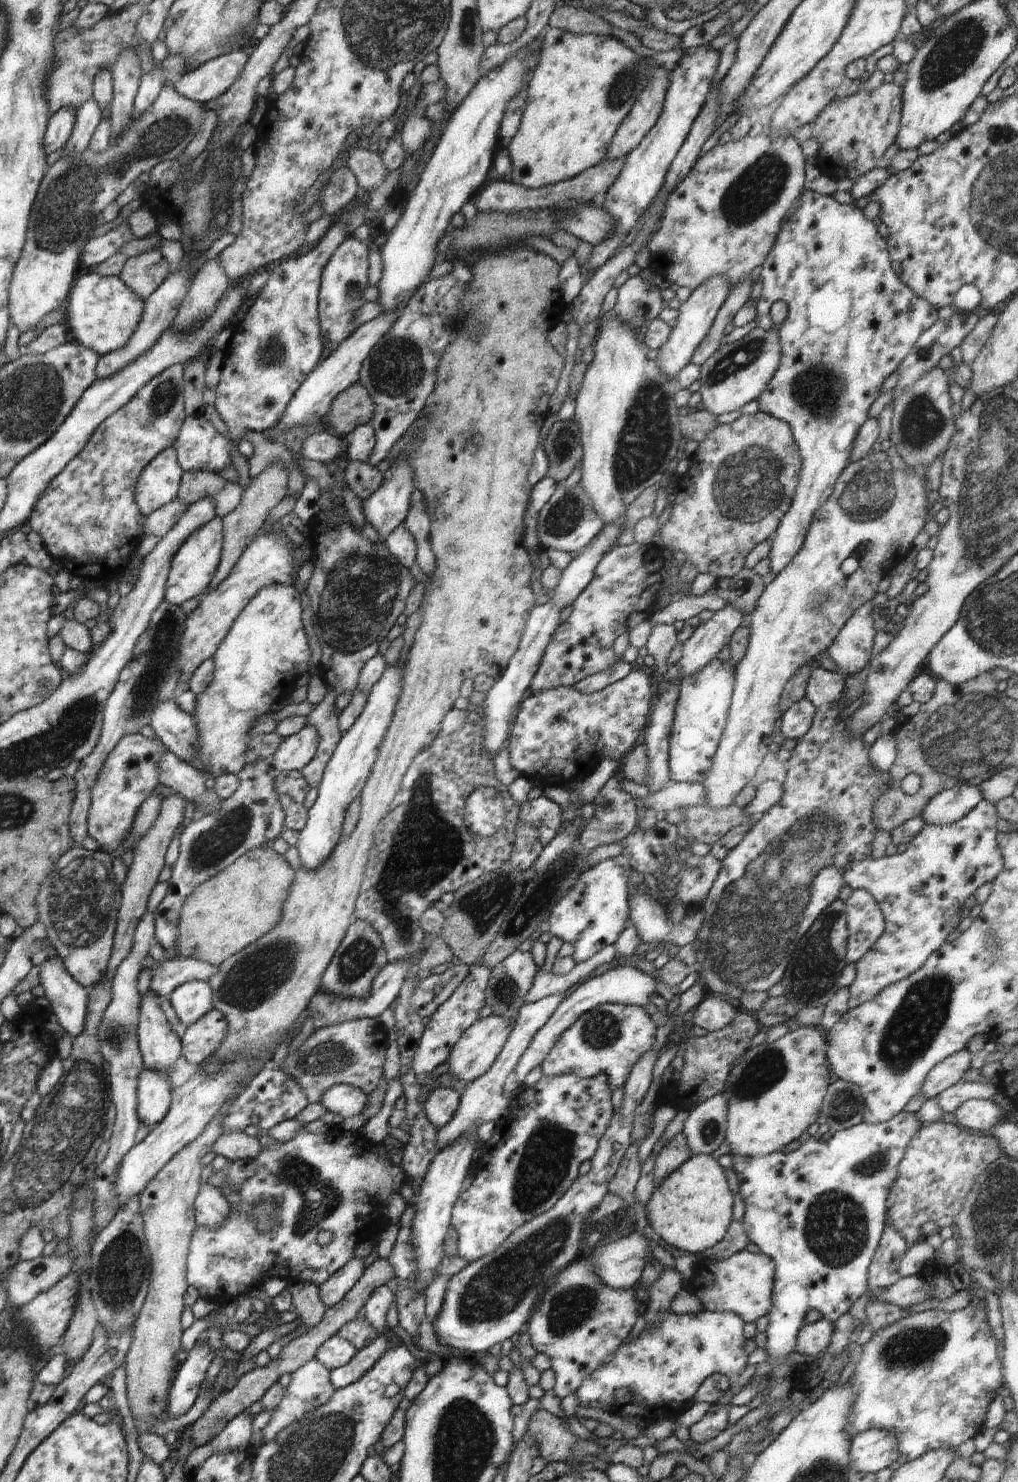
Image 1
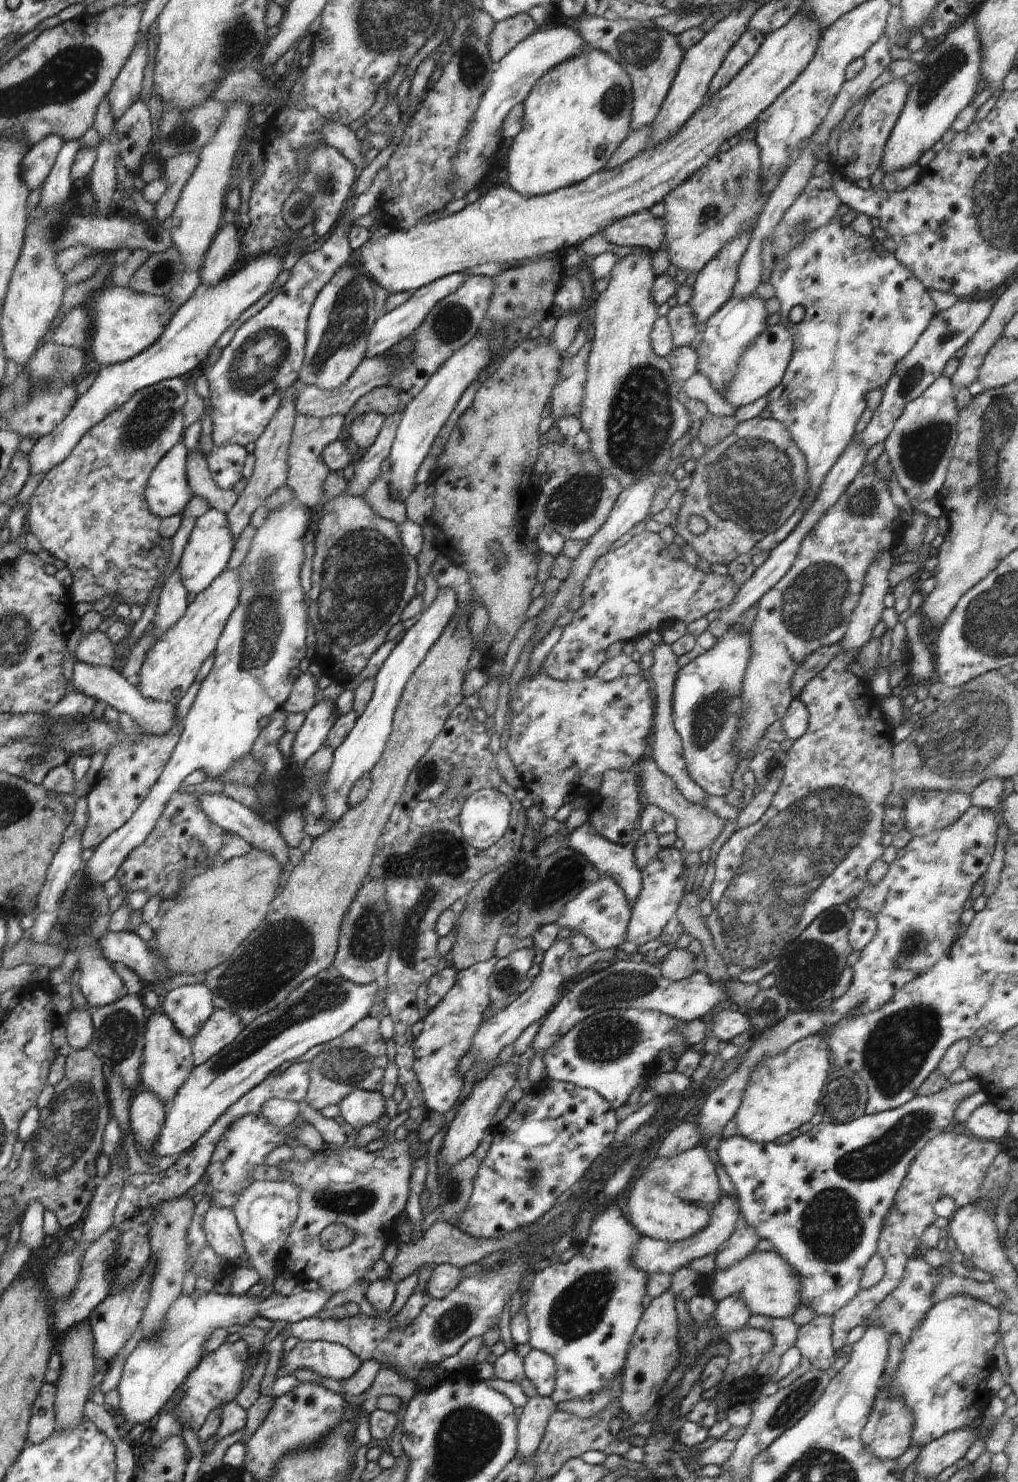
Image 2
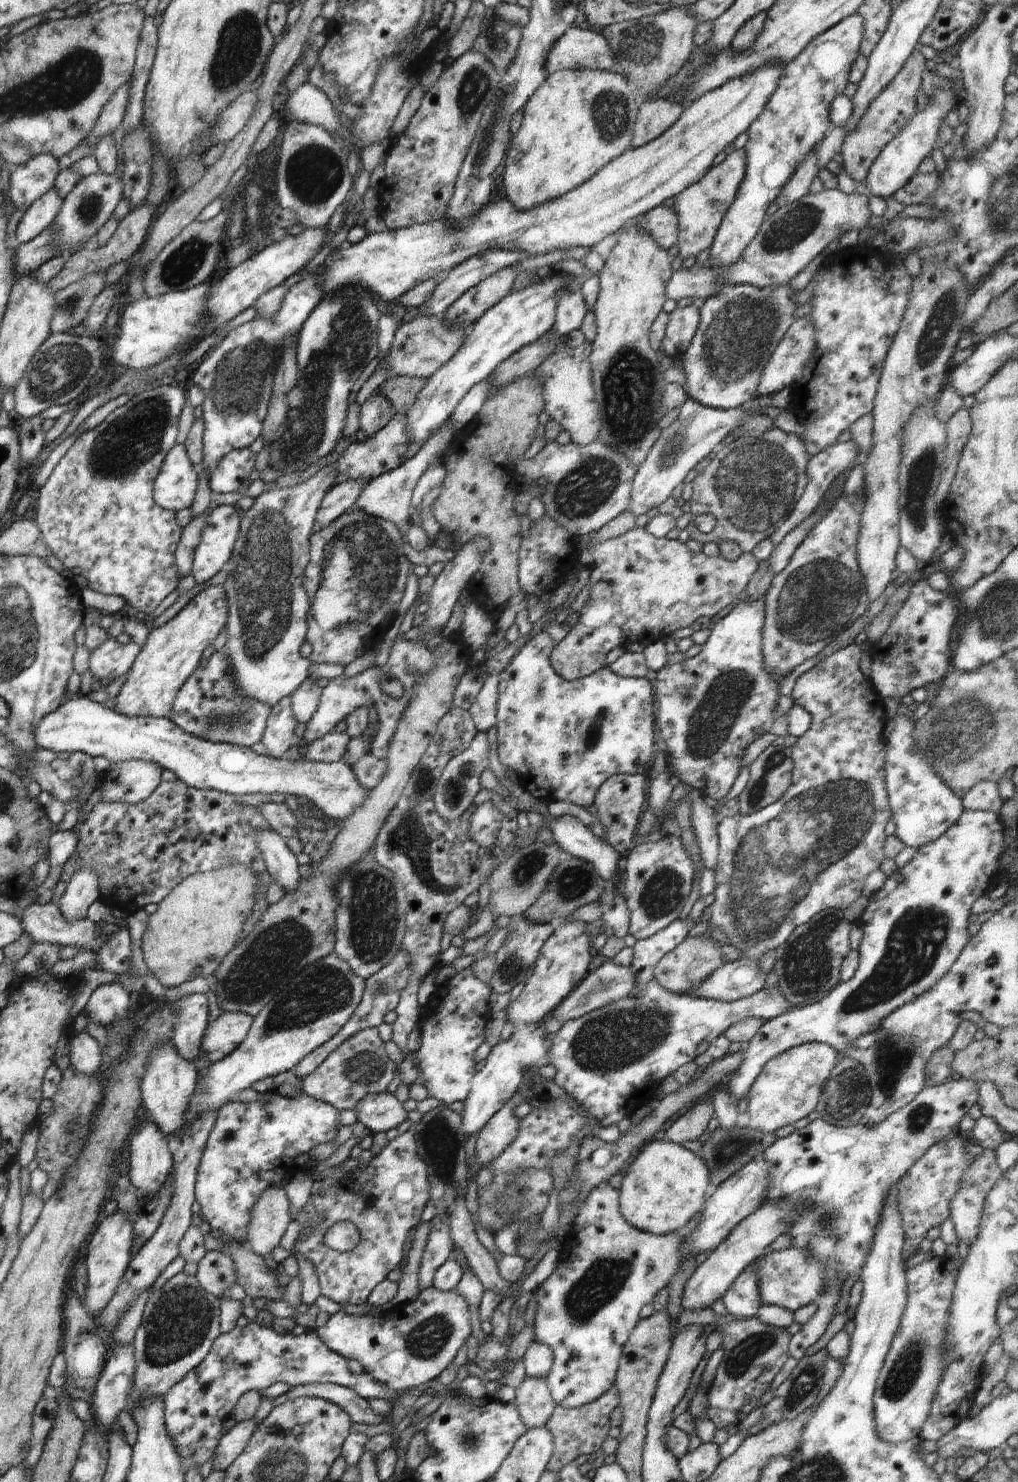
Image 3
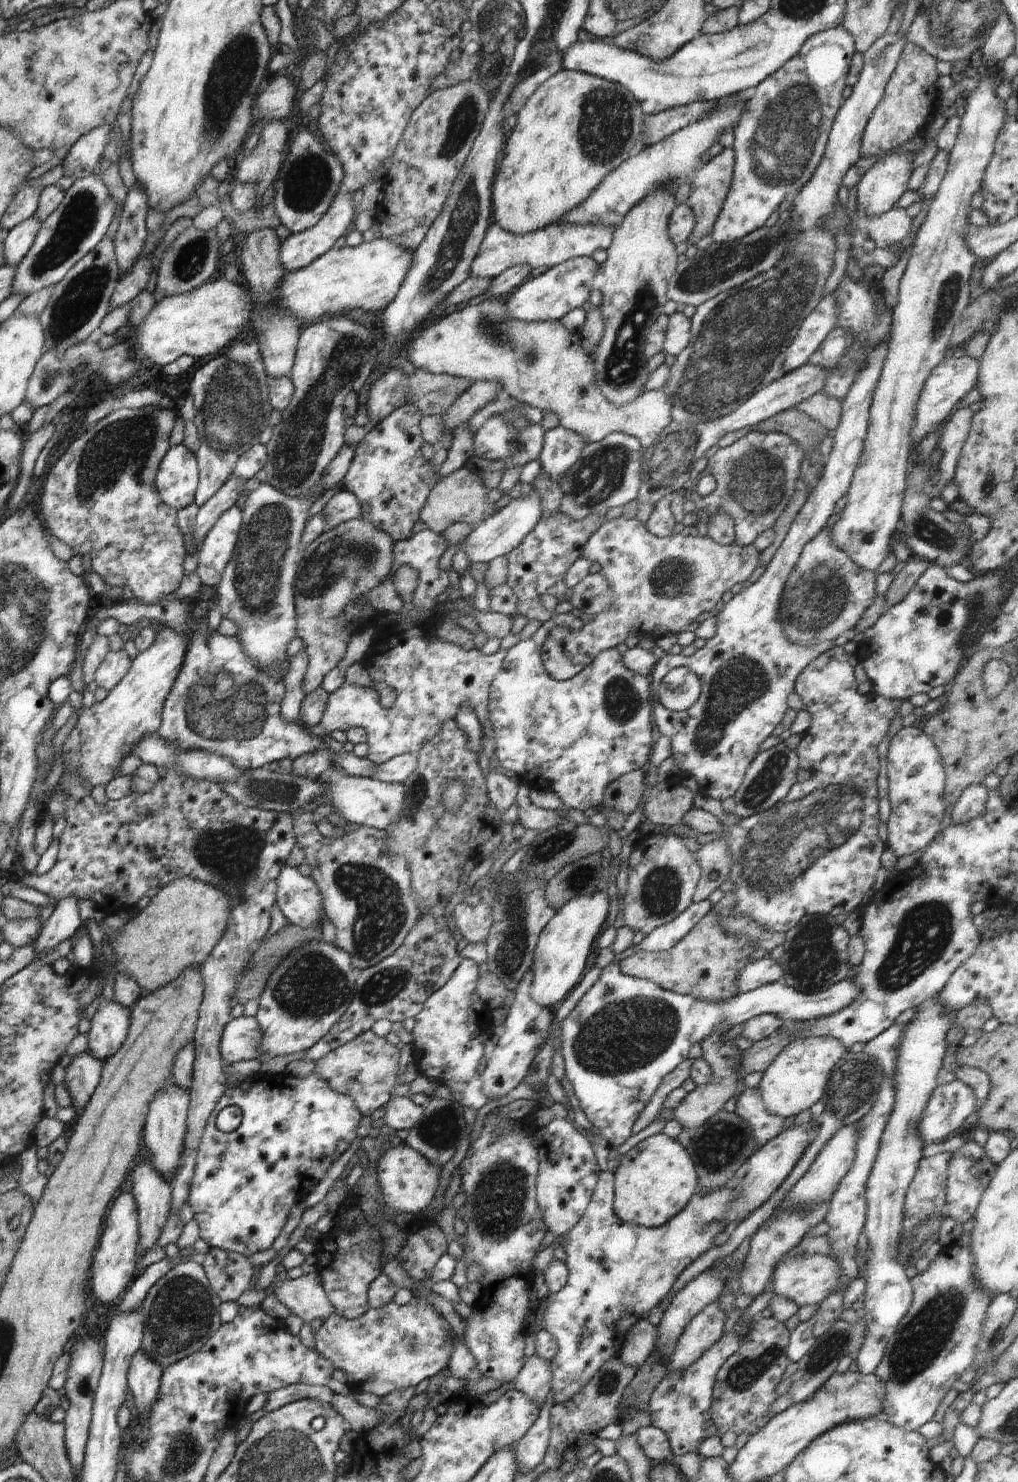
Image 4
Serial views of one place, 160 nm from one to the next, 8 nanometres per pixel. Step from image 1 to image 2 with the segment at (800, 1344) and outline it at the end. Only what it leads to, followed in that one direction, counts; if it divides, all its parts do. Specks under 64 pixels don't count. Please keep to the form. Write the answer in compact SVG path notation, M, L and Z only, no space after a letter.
M816 1315L809 1323L799 1327L795 1344L812 1366L824 1372L832 1368L836 1354L831 1339L832 1321L832 1315Z

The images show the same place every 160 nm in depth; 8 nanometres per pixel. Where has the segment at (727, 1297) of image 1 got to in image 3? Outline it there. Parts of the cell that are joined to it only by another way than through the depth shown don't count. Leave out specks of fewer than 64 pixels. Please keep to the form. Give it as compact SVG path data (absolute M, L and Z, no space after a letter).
M791 1245L787 1249L764 1254L756 1262L762 1305L777 1304L794 1312L806 1304L814 1303L825 1286L825 1266L808 1249Z

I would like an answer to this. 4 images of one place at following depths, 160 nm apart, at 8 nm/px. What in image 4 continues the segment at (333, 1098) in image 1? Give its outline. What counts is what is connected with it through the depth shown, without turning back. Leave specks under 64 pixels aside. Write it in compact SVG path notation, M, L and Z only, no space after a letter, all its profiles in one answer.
M409 1097L390 1099L384 1106L386 1123L394 1130L410 1130L421 1121L424 1108L416 1105Z

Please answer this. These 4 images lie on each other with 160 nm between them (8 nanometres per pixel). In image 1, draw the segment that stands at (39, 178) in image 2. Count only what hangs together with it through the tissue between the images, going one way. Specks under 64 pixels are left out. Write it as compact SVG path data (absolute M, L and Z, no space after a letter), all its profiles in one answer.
M72 106L60 108L56 114L52 114L48 120L46 136L44 136L46 154L50 155L66 145L76 124L76 114L77 109Z

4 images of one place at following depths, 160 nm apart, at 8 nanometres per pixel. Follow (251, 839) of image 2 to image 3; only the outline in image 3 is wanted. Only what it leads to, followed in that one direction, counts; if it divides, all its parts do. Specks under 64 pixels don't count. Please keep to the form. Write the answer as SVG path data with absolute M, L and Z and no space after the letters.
M274 830L260 831L257 843L270 880L274 880L286 893L292 893L301 886L297 856L286 846L284 837Z

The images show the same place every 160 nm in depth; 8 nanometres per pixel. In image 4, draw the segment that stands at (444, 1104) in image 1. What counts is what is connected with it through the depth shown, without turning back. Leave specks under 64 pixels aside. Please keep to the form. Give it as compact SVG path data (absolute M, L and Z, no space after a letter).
M462 959L454 974L444 983L442 988L433 992L424 1003L421 1011L413 1018L415 1020L412 1034L413 1061L418 1064L420 1076L426 1076L436 1085L444 1085L454 1093L454 1100L463 1107L482 1108L489 1098L483 1093L482 1080L478 1074L478 1066L483 1057L484 1043L494 1036L491 1012L486 1003L480 1003L477 995L478 966L473 960Z

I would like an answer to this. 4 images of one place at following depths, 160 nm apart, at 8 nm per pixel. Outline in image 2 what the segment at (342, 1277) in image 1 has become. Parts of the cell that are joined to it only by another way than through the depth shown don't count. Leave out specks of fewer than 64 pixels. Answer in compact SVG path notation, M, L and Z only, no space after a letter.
M320 1288L315 1292L298 1289L294 1294L286 1296L272 1293L262 1299L247 1294L221 1295L213 1290L209 1293L201 1292L198 1298L193 1293L180 1293L170 1305L164 1320L155 1326L147 1339L139 1341L125 1360L117 1386L120 1402L116 1415L119 1421L135 1425L151 1424L173 1398L188 1374L199 1365L205 1354L205 1342L216 1329L226 1329L233 1324L247 1326L257 1316L272 1321L286 1320L288 1323L297 1323L302 1319L314 1317L331 1296Z

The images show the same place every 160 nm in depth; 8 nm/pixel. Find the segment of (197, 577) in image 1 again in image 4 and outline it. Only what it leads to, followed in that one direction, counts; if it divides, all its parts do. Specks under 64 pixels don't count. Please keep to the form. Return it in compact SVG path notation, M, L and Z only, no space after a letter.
M234 505L220 515L204 537L202 550L197 557L197 572L204 587L215 588L220 582L222 573L232 558L241 524L242 511Z

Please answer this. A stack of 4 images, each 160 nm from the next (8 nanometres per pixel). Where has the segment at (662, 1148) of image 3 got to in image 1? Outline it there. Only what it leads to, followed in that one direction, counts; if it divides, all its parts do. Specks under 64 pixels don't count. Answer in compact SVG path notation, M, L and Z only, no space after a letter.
M711 1155L688 1158L655 1188L646 1204L646 1219L654 1232L674 1248L704 1253L725 1237L733 1221L734 1194L728 1186L724 1168Z

